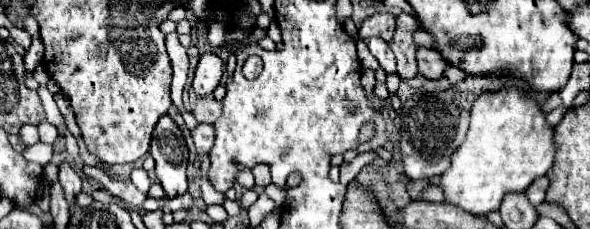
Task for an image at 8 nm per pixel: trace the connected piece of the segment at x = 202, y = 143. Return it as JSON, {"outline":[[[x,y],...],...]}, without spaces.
{"outline":[[[199,124],[199,126],[191,132],[191,136],[193,136],[193,142],[195,142],[197,150],[207,154],[207,152],[211,150],[213,142],[215,142],[215,128],[213,128],[213,124]]]}

